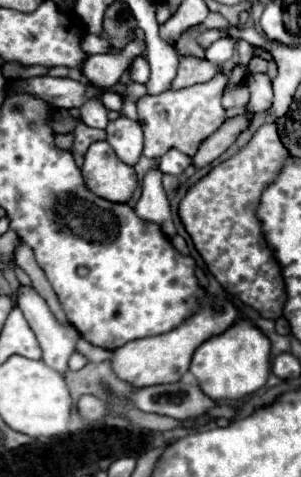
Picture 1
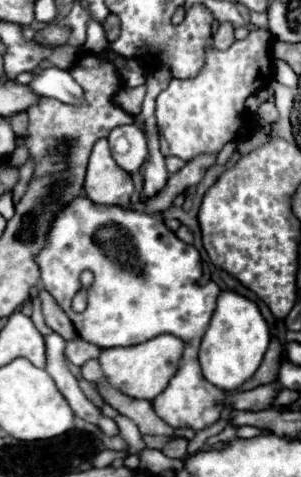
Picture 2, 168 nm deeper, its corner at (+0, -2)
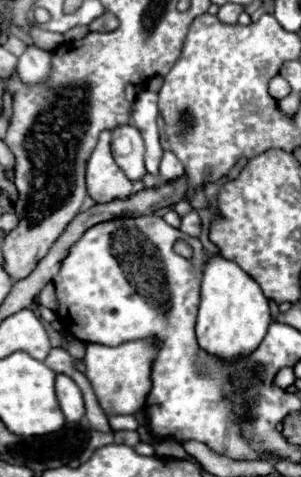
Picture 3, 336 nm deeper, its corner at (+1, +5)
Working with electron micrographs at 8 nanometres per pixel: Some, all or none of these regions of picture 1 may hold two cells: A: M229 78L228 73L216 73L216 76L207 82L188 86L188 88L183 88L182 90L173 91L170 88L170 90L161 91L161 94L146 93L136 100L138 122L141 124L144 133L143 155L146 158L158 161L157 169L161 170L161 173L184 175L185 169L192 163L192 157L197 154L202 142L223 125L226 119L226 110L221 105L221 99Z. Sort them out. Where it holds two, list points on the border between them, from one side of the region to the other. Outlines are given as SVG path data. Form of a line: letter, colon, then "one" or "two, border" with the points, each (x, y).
A: two, border (191, 157), (180, 149), (171, 147), (158, 160)

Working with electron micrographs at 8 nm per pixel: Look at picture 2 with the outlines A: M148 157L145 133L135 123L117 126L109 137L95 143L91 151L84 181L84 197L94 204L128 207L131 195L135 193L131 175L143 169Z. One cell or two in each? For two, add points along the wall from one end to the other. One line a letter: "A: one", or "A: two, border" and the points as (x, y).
A: two, border (106, 138), (112, 159), (130, 175)

